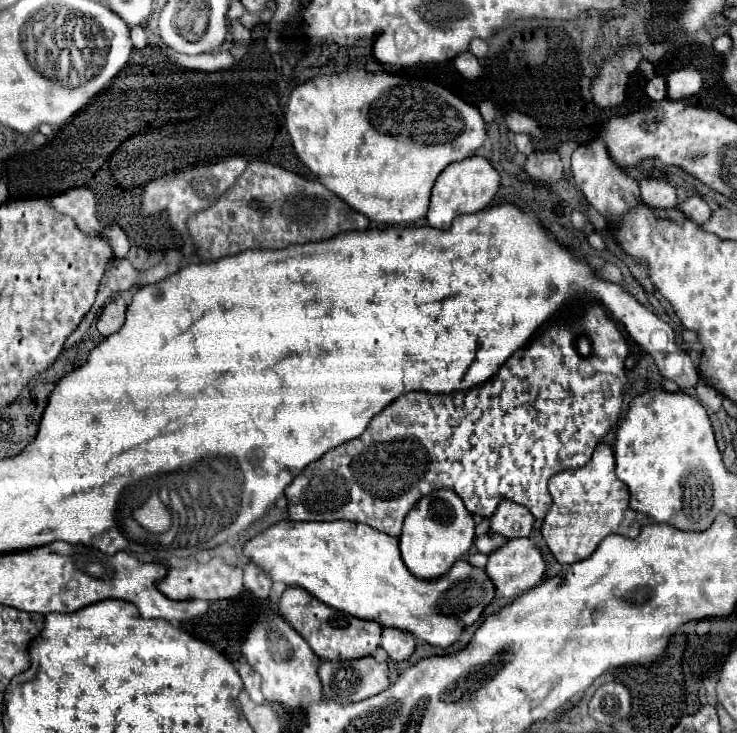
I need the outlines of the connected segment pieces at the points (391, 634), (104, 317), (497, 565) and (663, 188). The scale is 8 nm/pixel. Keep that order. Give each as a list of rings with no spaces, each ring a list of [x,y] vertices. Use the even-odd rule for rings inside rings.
[[[396,628],[382,630],[382,648],[394,662],[408,660],[408,656],[414,652],[414,646],[416,640],[414,636],[408,636],[408,632],[396,632]]]
[[[114,298],[106,304],[104,312],[98,318],[98,332],[102,336],[110,336],[114,332],[118,332],[124,326],[124,314],[126,314],[126,302],[124,298]]]
[[[516,538],[516,540],[508,540],[504,548],[498,548],[496,552],[492,552],[488,556],[488,564],[486,564],[486,574],[492,580],[494,588],[496,588],[496,598],[502,600],[514,600],[520,594],[524,594],[526,590],[538,586],[542,582],[544,576],[544,560],[540,550],[534,546],[534,542],[530,538]]]
[[[656,178],[642,180],[640,192],[642,192],[644,204],[648,204],[652,208],[674,208],[676,206],[674,188],[664,180],[656,180]]]

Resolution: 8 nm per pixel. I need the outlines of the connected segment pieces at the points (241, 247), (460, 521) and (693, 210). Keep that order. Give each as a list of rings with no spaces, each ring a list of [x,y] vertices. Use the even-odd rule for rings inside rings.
[[[258,160],[248,164],[246,172],[214,206],[188,220],[188,232],[202,260],[216,260],[252,248],[286,248],[290,244],[318,242],[346,230],[366,228],[368,218],[352,210],[318,180],[306,180],[280,166]],[[254,200],[258,208],[254,208]]]
[[[452,490],[430,492],[420,500],[404,520],[400,536],[400,552],[406,568],[420,580],[436,580],[444,576],[458,560],[462,560],[474,544],[474,520],[464,508],[460,496]]]
[[[690,196],[690,198],[686,198],[684,202],[678,204],[678,210],[680,210],[686,218],[690,218],[692,222],[696,222],[696,224],[704,224],[704,222],[712,216],[710,206],[708,206],[708,204],[704,202],[704,198],[700,198],[700,196]]]

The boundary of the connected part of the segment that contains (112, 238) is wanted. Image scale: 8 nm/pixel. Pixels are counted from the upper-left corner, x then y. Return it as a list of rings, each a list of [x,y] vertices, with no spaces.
[[[118,226],[106,228],[102,234],[108,238],[108,242],[110,242],[112,250],[114,250],[114,256],[116,256],[116,258],[126,258],[128,248],[130,248],[128,236],[126,236],[126,234],[124,234],[124,232],[122,232]]]

